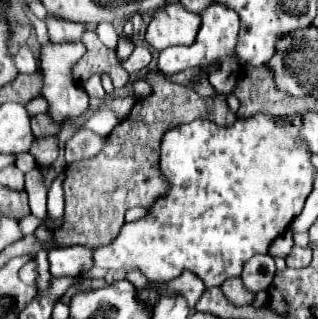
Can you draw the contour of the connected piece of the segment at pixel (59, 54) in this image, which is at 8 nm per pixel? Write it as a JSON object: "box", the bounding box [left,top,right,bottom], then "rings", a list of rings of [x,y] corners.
{"box":[40,41,88,120],"rings":[[[81,41],[52,43],[42,46],[40,52],[40,72],[44,74],[44,88],[42,96],[50,102],[50,114],[54,120],[76,120],[88,110],[88,94],[74,82],[72,78],[72,64],[76,64],[85,53],[86,48]]]}

